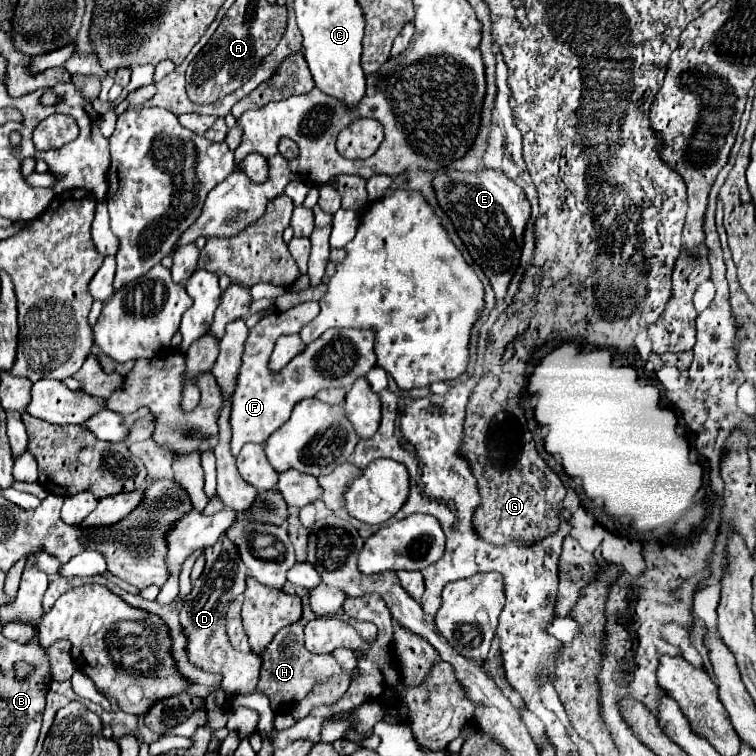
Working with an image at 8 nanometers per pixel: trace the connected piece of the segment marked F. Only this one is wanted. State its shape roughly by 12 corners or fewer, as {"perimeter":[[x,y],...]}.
{"perimeter":[[317,302],[249,330],[231,396],[231,454],[263,444],[299,400],[351,388],[377,362],[369,330],[327,330],[279,376],[275,340]]}

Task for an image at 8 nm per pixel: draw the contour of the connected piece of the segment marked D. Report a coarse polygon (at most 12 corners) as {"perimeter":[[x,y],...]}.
{"perimeter":[[219,536],[205,550],[179,624],[193,666],[251,694],[261,660],[227,638],[227,606],[247,568]]}

